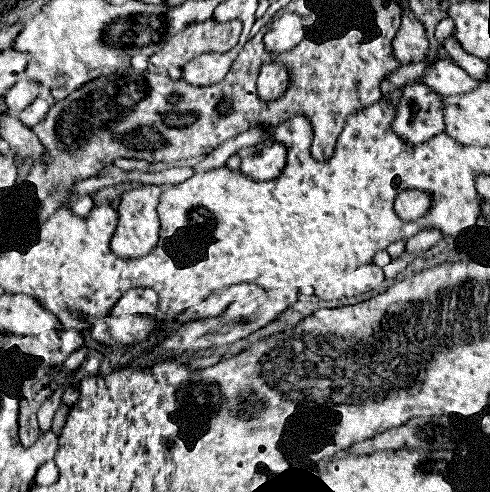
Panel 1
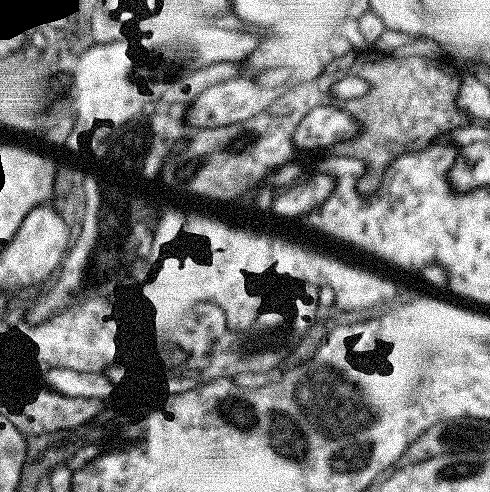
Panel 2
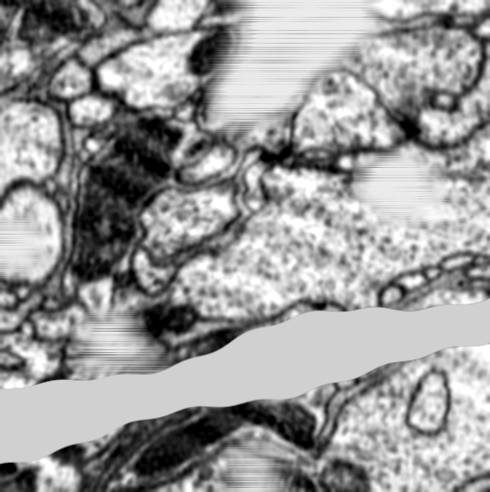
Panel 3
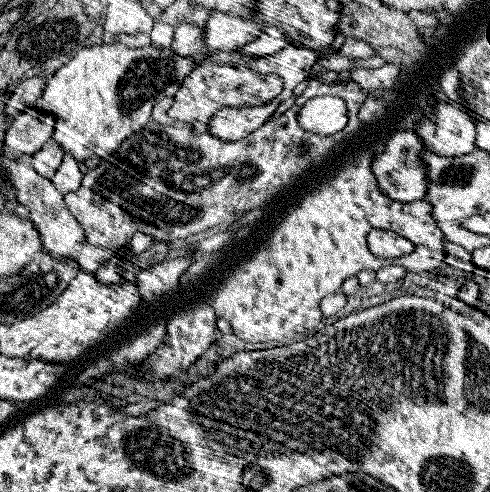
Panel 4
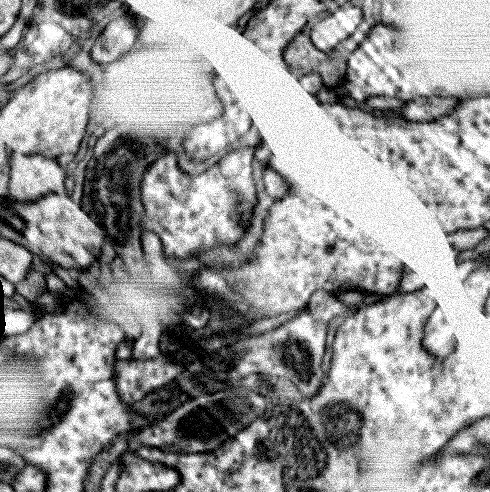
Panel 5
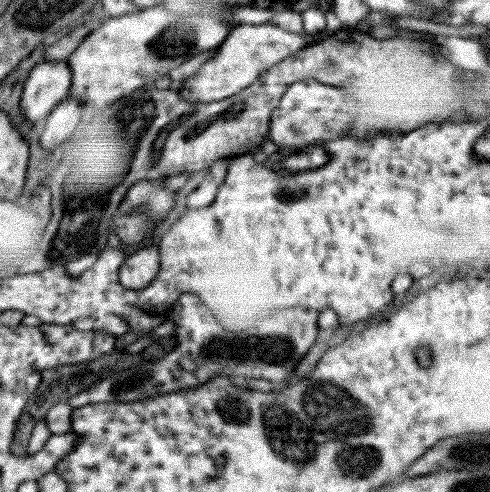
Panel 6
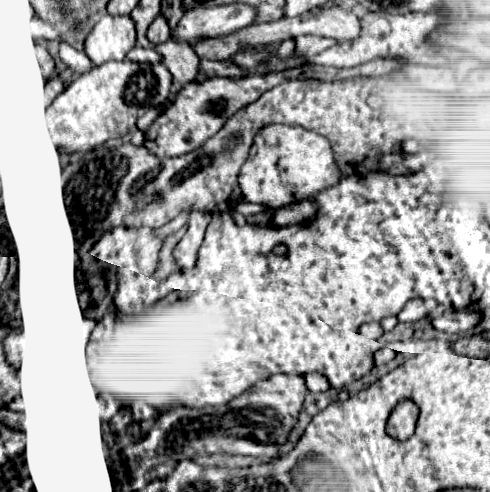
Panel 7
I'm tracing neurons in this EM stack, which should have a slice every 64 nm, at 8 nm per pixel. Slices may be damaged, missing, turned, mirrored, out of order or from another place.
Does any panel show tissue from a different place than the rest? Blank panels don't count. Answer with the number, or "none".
none

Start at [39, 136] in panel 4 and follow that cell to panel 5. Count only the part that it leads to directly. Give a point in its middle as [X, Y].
[121, 37]

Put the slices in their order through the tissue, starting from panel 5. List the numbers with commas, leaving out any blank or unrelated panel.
5, 3, 7, 6, 2, 1, 4

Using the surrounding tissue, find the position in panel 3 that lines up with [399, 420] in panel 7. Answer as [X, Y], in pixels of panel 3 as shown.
[426, 409]

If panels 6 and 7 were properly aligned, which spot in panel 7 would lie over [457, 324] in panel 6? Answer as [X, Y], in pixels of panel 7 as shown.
[435, 394]

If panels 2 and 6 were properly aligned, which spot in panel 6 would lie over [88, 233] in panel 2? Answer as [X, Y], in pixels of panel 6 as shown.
[54, 218]

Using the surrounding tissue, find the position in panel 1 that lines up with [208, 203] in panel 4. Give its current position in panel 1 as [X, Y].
[191, 137]

